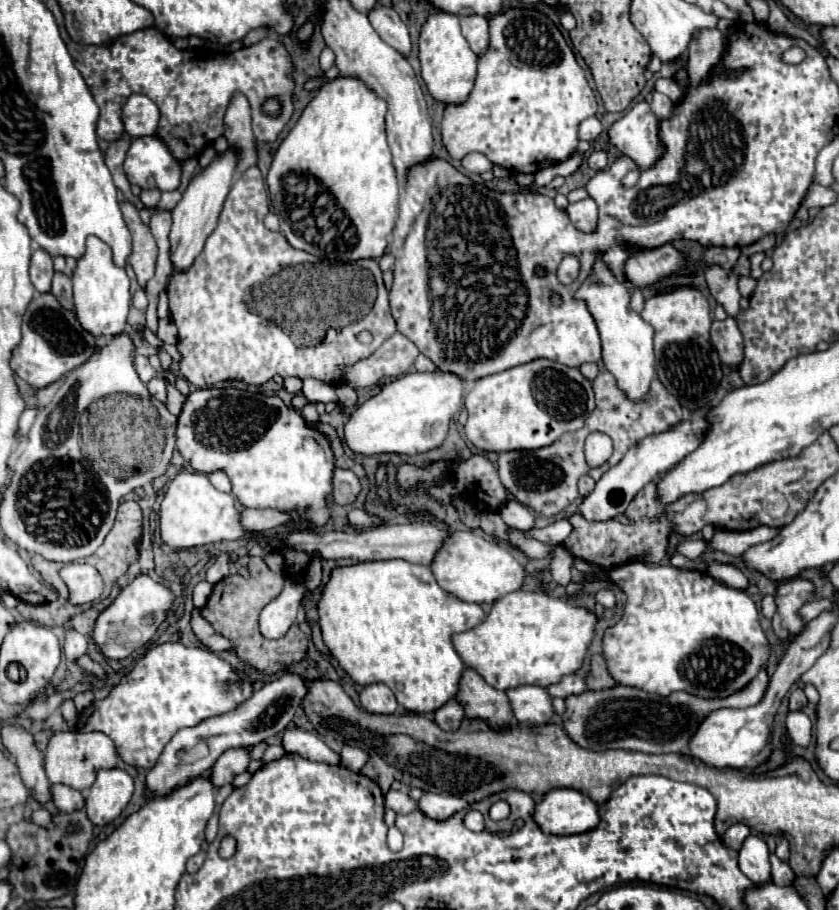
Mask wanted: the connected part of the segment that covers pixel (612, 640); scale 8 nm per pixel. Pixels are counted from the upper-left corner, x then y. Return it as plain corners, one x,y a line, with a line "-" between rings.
627,562
623,566
617,566
609,572
611,580
617,582
617,586
627,594
627,604
625,604
625,614
623,618
605,632
603,638
603,656
607,658
609,664
609,672
615,678
617,684
623,686
635,686
641,688
645,692
653,692
659,696
669,696
671,692
677,690
685,690
685,692
693,692
695,696
729,696
733,692
737,692
737,688
743,688
749,680
753,680
753,676
757,676
757,672
765,666
767,658
769,658
769,642
761,630
759,624
759,612
755,602
751,600
751,596
745,590
735,590
725,586
723,582
711,578
707,572
701,570
685,570
685,568
673,568
673,566
645,566
643,562

